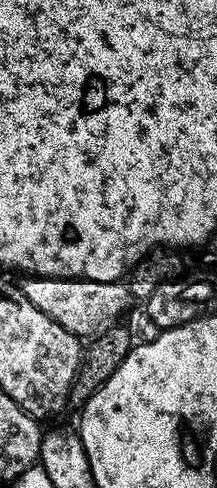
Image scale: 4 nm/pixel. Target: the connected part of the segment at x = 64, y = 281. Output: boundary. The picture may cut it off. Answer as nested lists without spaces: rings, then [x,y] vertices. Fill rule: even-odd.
[[[28,276],[22,282],[26,300],[38,308],[38,312],[46,312],[50,320],[58,320],[66,332],[81,340],[91,340],[97,334],[105,334],[112,326],[121,321],[120,318],[134,305],[132,293],[123,281],[99,282],[89,278],[45,278]]]

